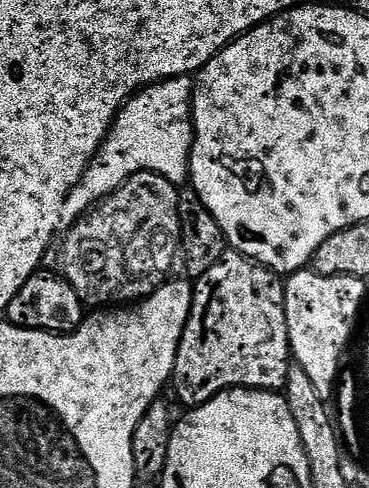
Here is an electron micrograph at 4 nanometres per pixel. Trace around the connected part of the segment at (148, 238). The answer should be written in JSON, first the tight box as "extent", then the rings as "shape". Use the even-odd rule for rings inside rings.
{"extent":[60,170,181,308],"shape":[[[145,170],[126,180],[115,193],[71,227],[69,247],[61,258],[60,273],[75,288],[82,303],[89,308],[105,308],[110,304],[136,304],[154,294],[170,277],[173,265],[178,265],[181,248],[178,187],[152,170]]]}

